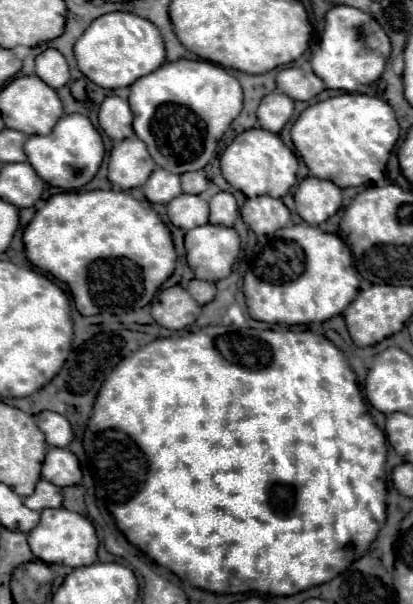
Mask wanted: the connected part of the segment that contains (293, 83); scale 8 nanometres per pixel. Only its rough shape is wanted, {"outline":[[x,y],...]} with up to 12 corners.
{"outline":[[284,68],[278,90],[292,100],[312,100],[324,82],[302,68]]}

